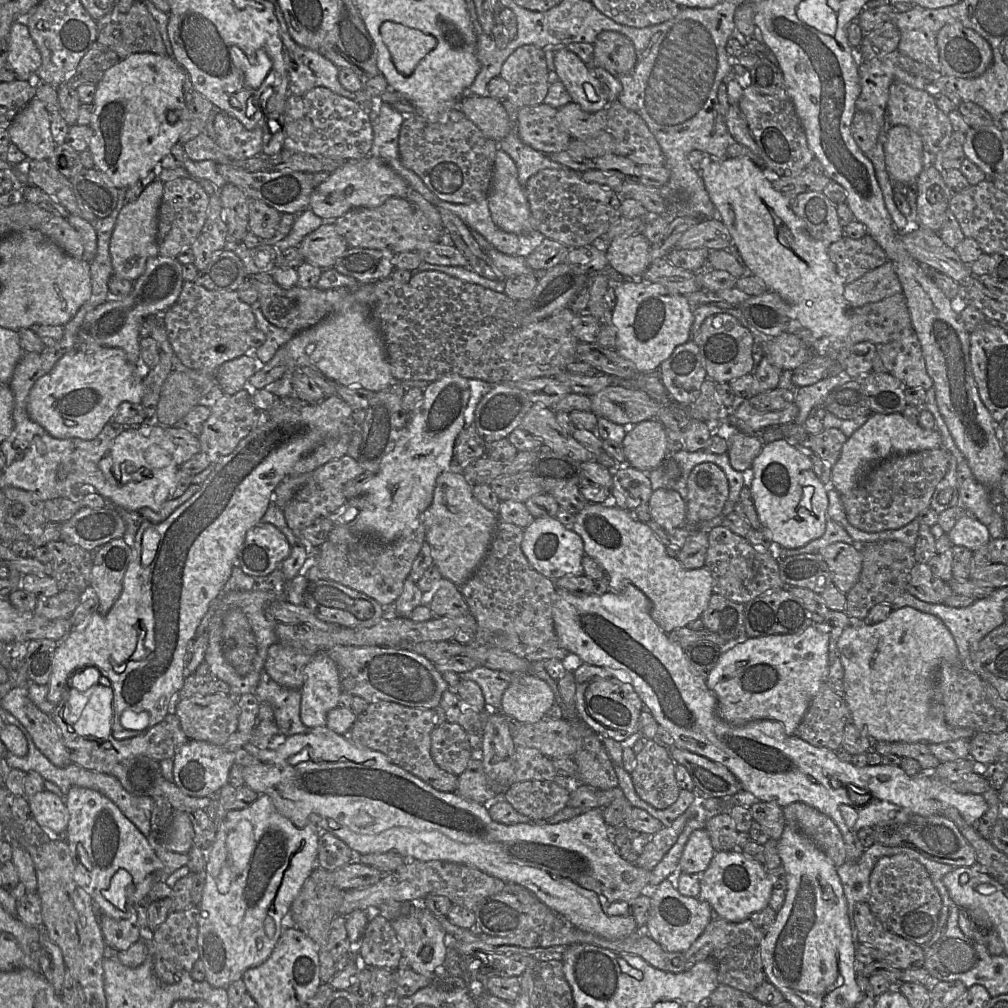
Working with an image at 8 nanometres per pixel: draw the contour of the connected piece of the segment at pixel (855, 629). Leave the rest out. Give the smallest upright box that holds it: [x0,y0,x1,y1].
[837,606,976,744]

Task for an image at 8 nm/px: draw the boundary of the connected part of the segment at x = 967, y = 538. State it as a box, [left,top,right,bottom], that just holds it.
[947,513,991,552]

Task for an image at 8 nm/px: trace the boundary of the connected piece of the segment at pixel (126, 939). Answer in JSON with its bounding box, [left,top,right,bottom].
[98,909,142,951]

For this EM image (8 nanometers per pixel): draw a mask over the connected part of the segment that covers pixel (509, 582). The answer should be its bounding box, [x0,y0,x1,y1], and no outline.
[459,520,569,663]

